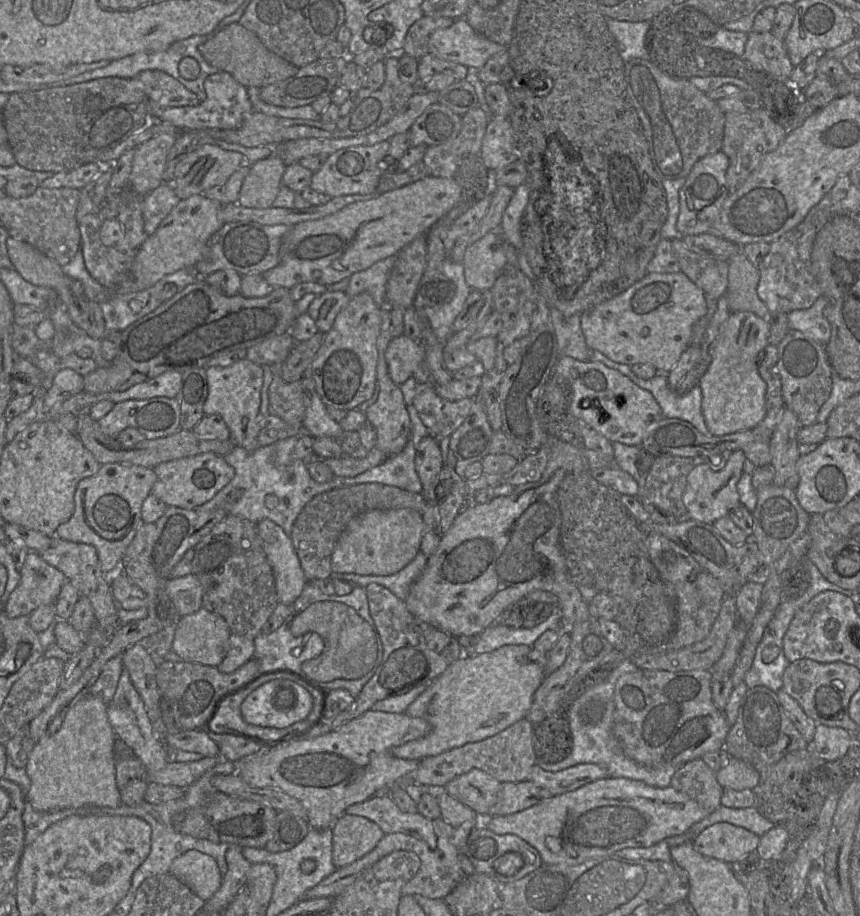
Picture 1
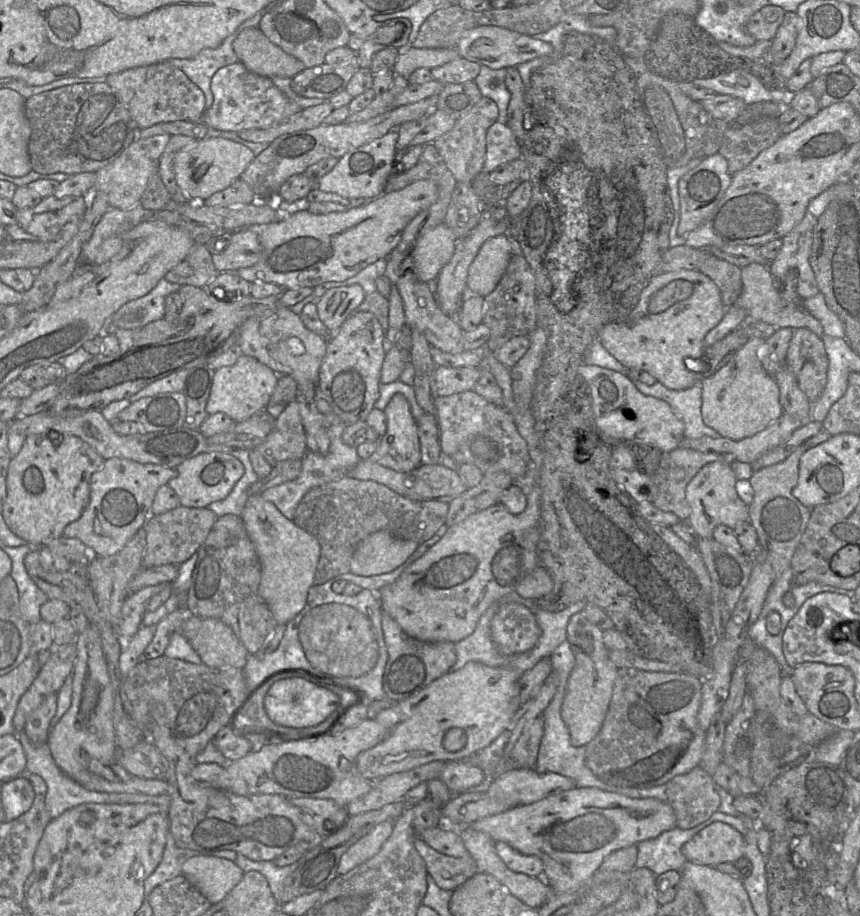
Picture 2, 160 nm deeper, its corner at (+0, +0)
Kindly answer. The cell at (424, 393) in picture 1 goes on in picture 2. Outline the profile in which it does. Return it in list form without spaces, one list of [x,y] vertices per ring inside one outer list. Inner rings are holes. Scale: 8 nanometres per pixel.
[[[472,390],[436,397],[434,405],[441,451],[456,465],[473,464],[483,473],[507,472],[515,481],[526,476],[531,465],[527,443],[504,407],[488,402]]]

